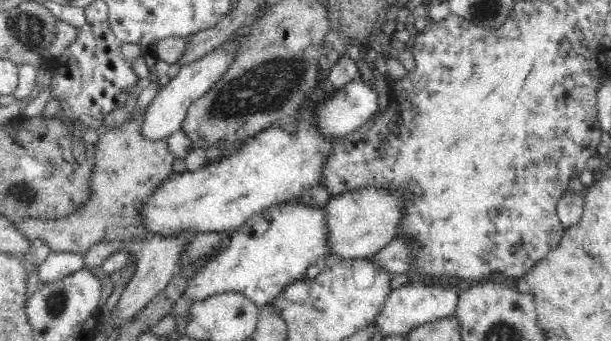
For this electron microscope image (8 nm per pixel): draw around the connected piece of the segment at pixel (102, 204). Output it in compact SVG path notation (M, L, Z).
M144 112L135 120L123 121L121 125L101 124L95 128L98 143L93 150L95 168L89 178L89 202L65 218L52 221L25 218L19 229L28 242L39 238L53 252L85 254L92 244L100 242L147 239L149 234L144 230L140 210L156 188L173 176L171 166L176 158L168 149L167 138L146 140L141 132L143 121Z

